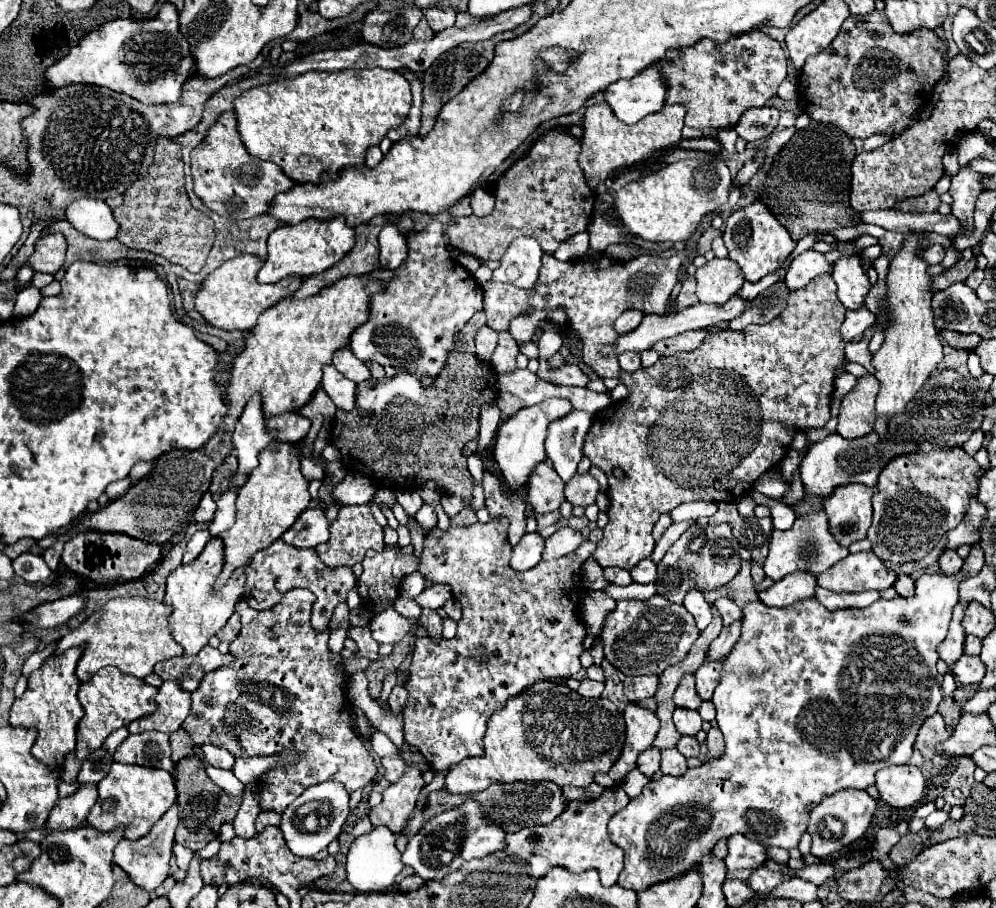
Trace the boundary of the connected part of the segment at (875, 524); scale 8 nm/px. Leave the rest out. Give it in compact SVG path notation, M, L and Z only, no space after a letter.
M960 447L944 451L934 449L932 453L912 453L892 459L888 467L884 467L884 471L880 473L876 493L872 495L874 519L868 529L868 539L872 541L874 555L882 561L892 563L920 561L924 555L928 555L938 545L938 541L964 517L964 511L968 509L968 503L978 489L978 481L974 475L978 469L980 465Z

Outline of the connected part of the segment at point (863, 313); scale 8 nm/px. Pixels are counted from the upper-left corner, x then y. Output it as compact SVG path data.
M862 307L860 311L848 311L846 321L842 323L842 339L854 341L858 335L862 335L874 323L874 319L876 317L866 307Z

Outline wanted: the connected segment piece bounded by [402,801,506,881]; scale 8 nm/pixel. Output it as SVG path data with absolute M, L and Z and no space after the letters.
M466 801L456 811L444 811L428 821L418 831L418 835L408 841L408 847L402 853L402 863L412 867L416 875L420 875L424 881L438 881L444 875L460 869L464 861L486 857L504 847L504 837L504 831L500 831L496 825L488 823L482 817L480 805L476 801Z

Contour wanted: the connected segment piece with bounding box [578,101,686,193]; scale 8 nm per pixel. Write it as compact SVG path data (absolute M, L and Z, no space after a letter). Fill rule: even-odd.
M604 101L598 105L592 105L586 113L586 119L584 119L582 151L578 157L580 169L584 171L588 185L596 193L602 193L604 181L610 173L614 173L622 167L632 167L636 163L642 163L646 159L650 159L656 151L676 147L676 143L682 139L680 131L684 127L684 115L686 115L684 107L668 105L668 107L662 107L658 113L644 117L640 123L628 127L628 125L618 123L618 119L612 115L612 111L608 111L608 105Z

